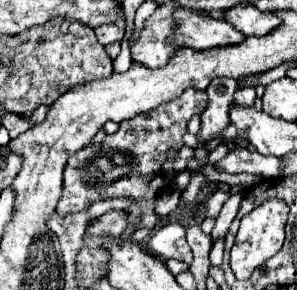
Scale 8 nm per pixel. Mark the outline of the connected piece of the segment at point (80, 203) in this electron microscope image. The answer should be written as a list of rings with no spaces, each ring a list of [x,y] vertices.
[[[193,87],[171,103],[163,103],[149,113],[139,113],[133,119],[121,121],[119,131],[107,135],[101,143],[91,143],[69,157],[63,175],[63,195],[57,203],[57,213],[79,213],[95,201],[111,197],[131,197],[135,205],[129,211],[129,225],[157,227],[161,217],[153,213],[153,203],[161,191],[165,191],[173,179],[173,159],[183,147],[183,135],[193,115],[201,115],[207,107],[207,93]]]

